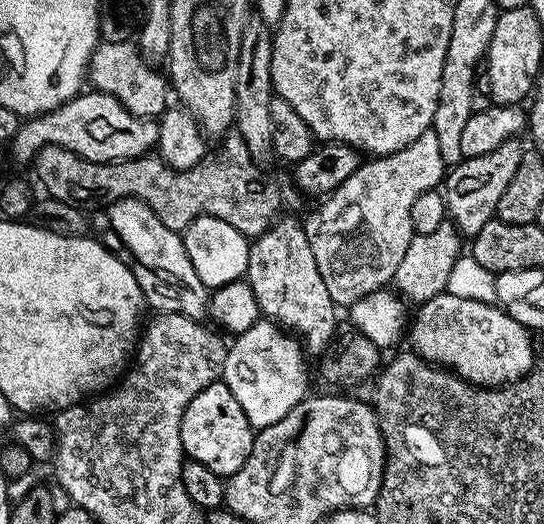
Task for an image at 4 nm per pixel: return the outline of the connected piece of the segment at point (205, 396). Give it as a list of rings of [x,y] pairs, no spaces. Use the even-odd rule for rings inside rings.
[[[217,382],[203,388],[190,406],[186,406],[180,433],[187,459],[202,462],[202,466],[210,466],[214,474],[227,478],[240,469],[242,462],[246,462],[252,449],[254,429],[242,406],[238,406],[238,398],[234,398],[223,382]]]

